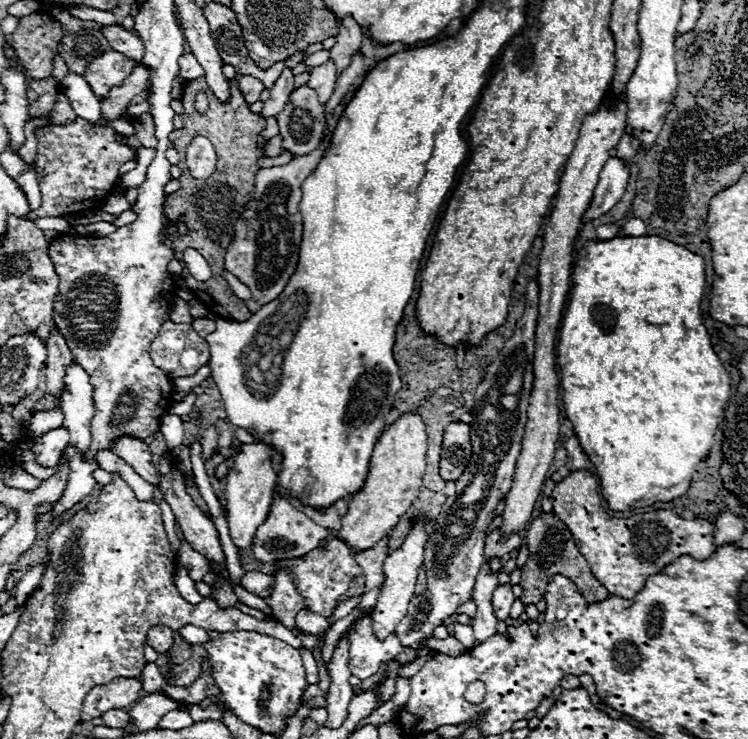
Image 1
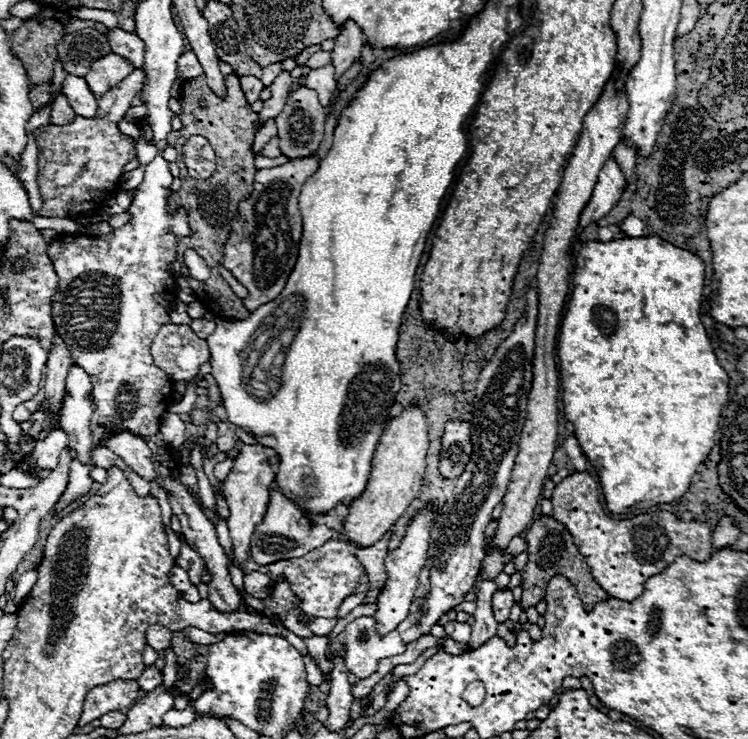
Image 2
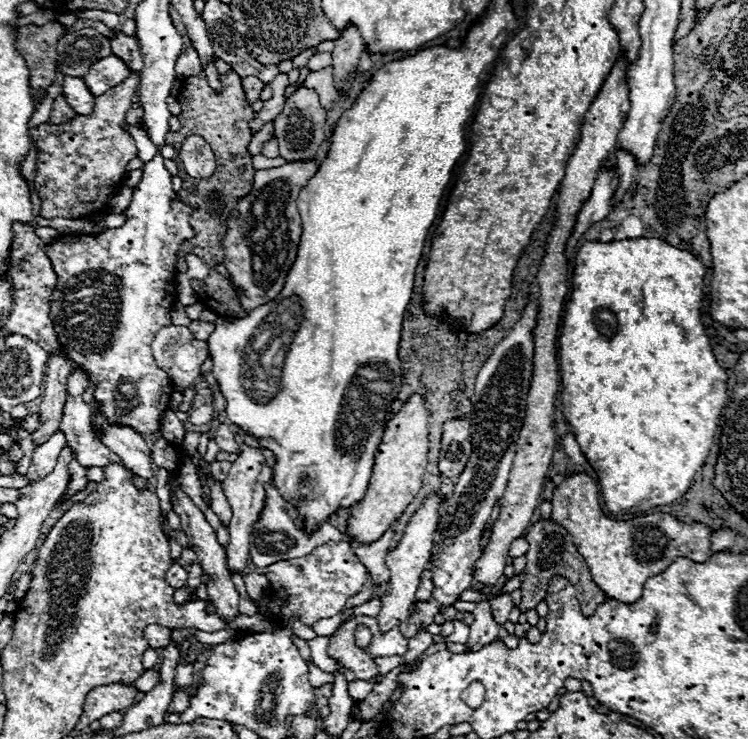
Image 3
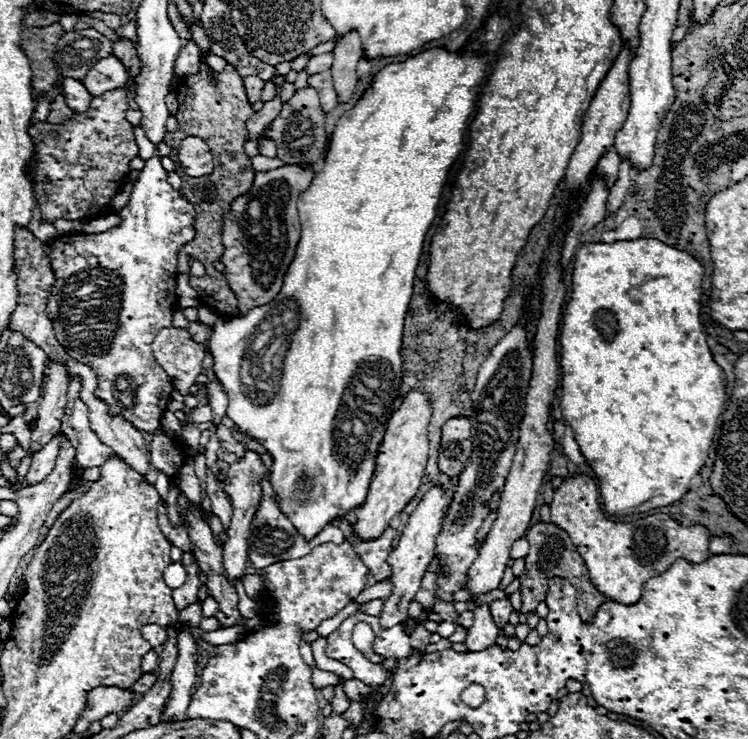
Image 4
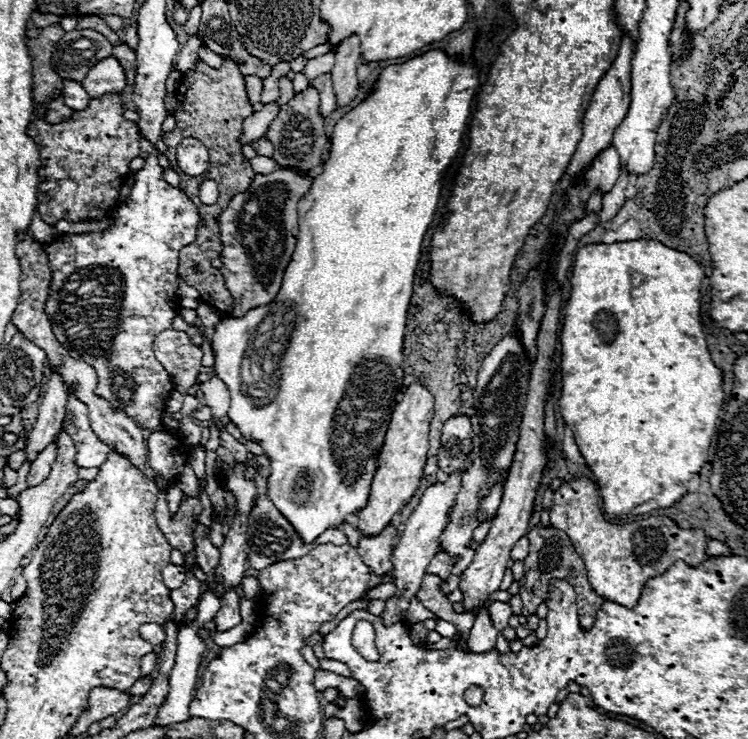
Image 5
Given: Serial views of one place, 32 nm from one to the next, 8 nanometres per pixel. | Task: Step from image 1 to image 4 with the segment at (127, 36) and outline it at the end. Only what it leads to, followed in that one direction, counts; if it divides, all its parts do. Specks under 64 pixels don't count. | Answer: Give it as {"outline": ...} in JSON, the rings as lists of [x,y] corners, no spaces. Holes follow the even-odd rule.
{"outline":[[[118,38],[114,44],[112,44],[112,54],[116,58],[122,60],[122,64],[128,68],[128,74],[130,76],[136,76],[138,70],[142,68],[142,62],[138,58],[138,52],[136,52],[136,44],[130,42],[128,38]]]}

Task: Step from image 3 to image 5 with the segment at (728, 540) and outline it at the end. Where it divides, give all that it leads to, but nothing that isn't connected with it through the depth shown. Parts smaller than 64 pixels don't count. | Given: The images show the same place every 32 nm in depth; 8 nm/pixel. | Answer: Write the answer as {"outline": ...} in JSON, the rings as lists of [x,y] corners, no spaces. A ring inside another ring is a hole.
{"outline":[[[708,540],[706,554],[708,556],[726,556],[726,554],[730,554],[730,548],[720,540]]]}

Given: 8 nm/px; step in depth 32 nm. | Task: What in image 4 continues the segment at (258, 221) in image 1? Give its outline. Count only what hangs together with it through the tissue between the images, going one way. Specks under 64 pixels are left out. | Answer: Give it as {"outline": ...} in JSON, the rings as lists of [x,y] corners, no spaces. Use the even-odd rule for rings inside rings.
{"outline":[[[280,166],[270,172],[256,172],[250,194],[234,200],[230,214],[224,214],[224,276],[238,298],[242,314],[268,304],[282,290],[288,266],[294,260],[300,240],[300,216],[296,200],[314,178],[312,166]]]}

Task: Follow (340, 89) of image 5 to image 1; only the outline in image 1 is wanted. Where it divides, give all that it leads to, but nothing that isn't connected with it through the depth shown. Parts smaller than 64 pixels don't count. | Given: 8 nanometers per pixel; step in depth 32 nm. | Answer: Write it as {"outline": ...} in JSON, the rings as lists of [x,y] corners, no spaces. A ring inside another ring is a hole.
{"outline":[[[344,16],[340,20],[340,32],[336,36],[336,44],[330,50],[330,58],[336,64],[338,74],[350,64],[350,58],[354,52],[360,50],[362,44],[362,30],[358,26],[358,22],[352,16]]]}

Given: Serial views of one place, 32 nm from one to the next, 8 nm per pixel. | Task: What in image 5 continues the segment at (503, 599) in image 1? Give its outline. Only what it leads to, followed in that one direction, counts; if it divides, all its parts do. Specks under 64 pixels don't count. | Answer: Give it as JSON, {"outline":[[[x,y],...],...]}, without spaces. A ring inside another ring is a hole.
{"outline":[[[492,602],[488,606],[488,612],[490,612],[490,620],[494,622],[496,630],[502,632],[506,626],[508,626],[508,618],[512,616],[512,608],[508,602]]]}

